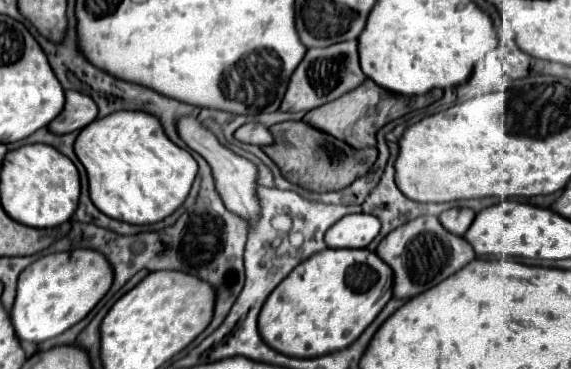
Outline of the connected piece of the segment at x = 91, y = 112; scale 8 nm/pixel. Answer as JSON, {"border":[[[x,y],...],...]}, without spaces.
{"border":[[[65,91],[65,107],[61,115],[49,123],[49,131],[57,135],[81,131],[83,127],[93,123],[97,115],[99,109],[89,95],[83,95],[79,91]]]}

